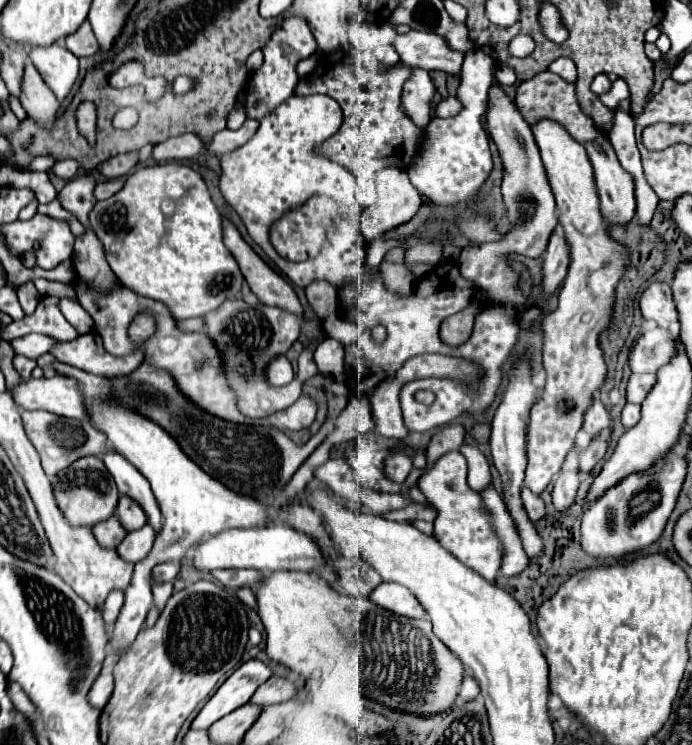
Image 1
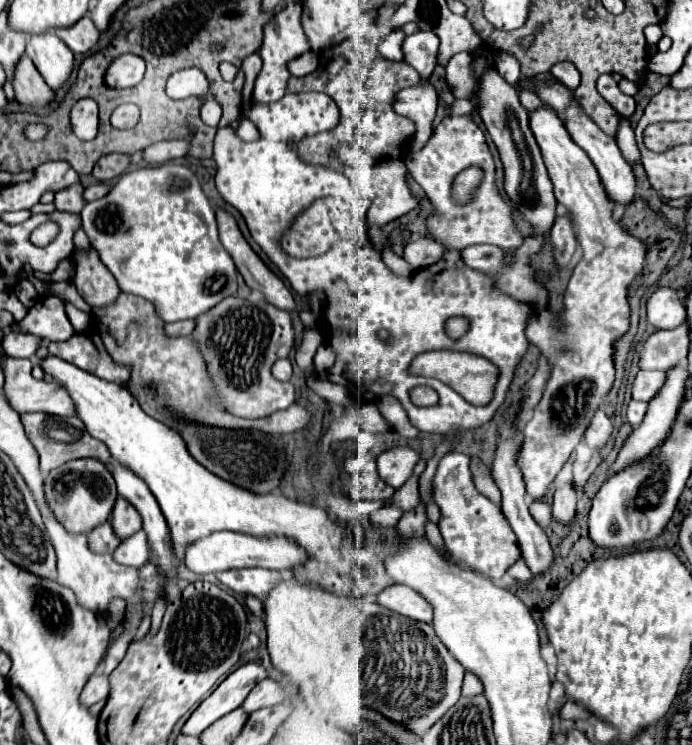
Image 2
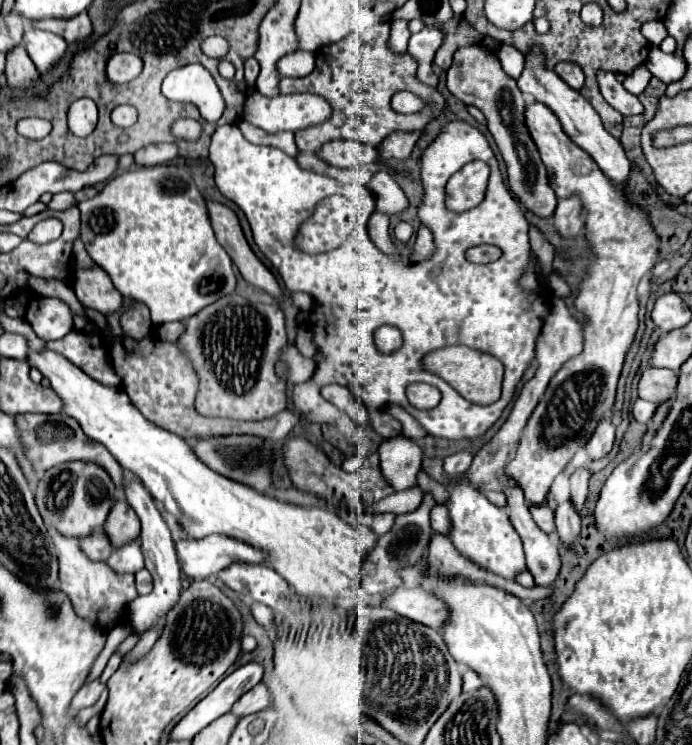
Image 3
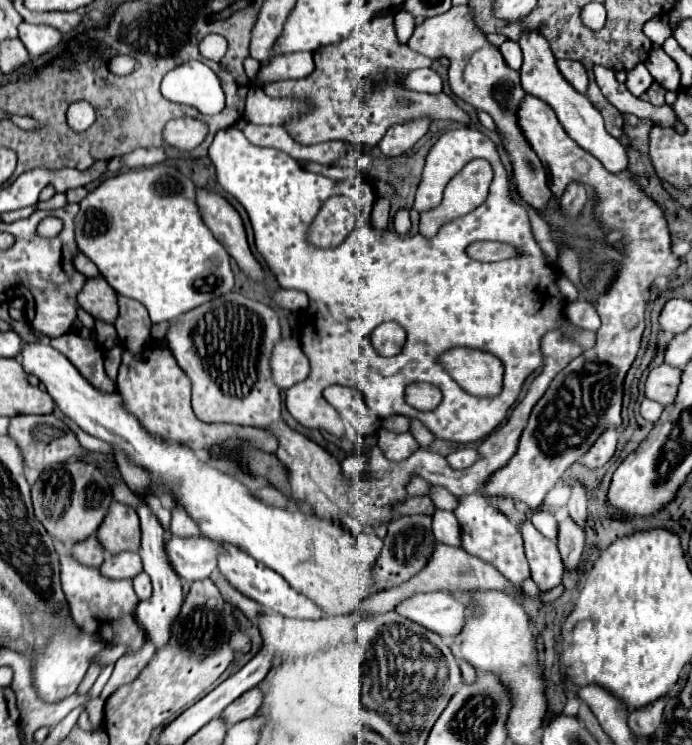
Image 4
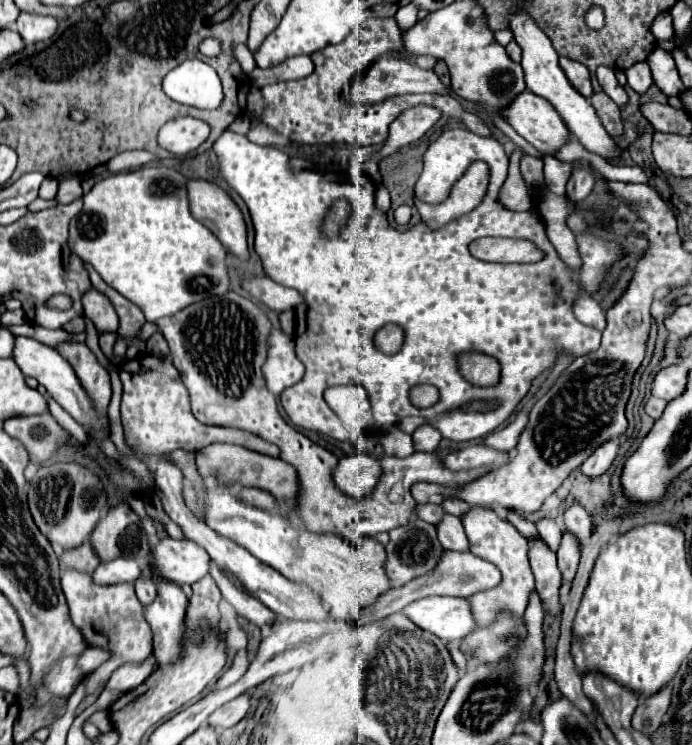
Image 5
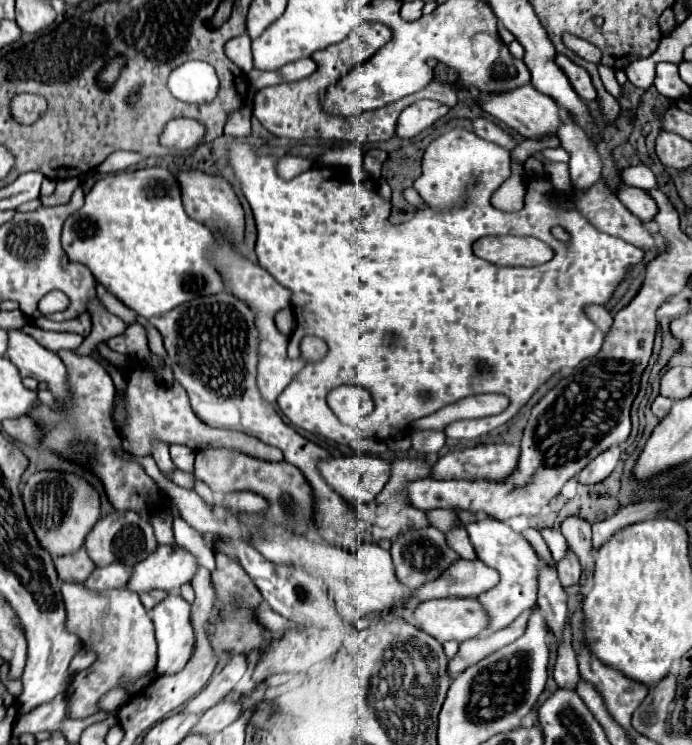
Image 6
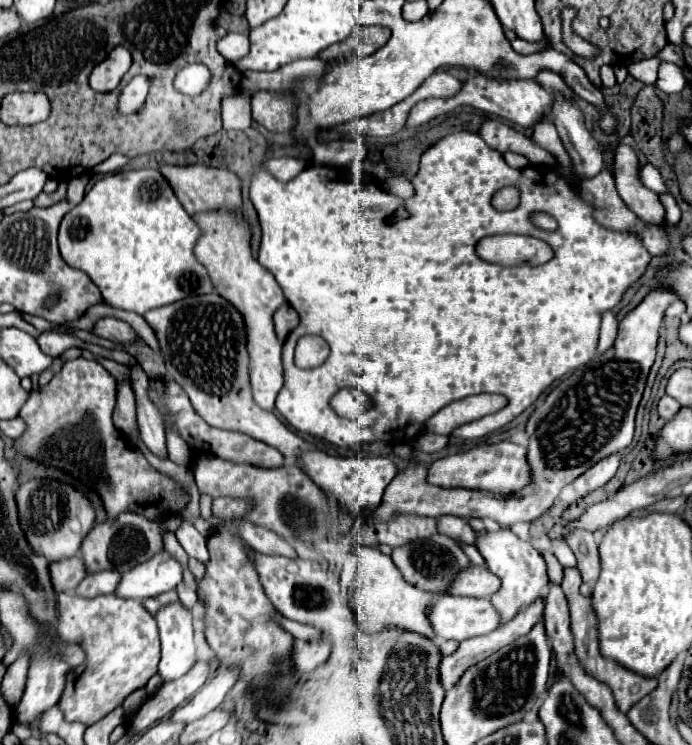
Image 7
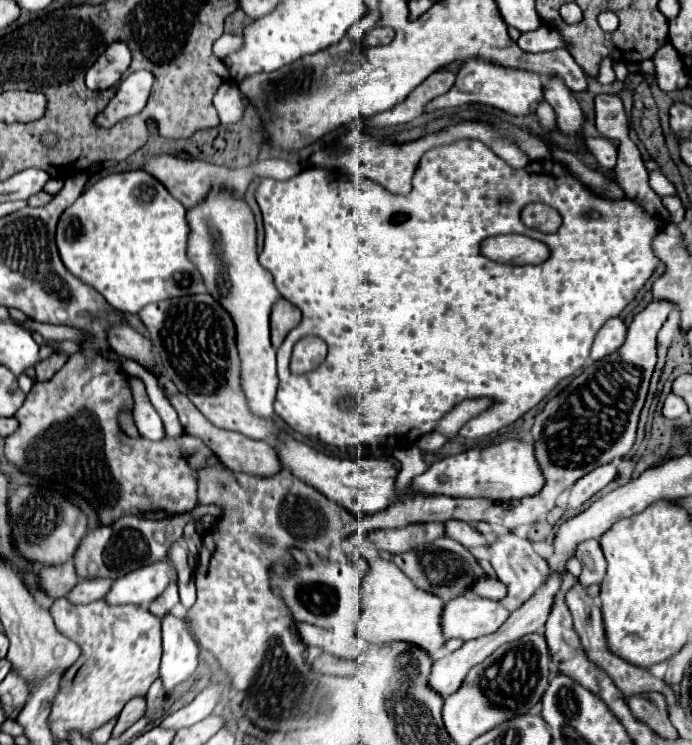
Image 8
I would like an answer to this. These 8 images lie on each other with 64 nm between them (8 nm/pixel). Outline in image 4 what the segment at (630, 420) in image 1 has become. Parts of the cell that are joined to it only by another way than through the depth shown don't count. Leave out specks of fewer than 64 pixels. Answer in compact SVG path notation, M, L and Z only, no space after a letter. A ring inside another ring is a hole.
M646 398L646 400L642 402L642 406L640 406L640 414L642 414L646 420L656 422L656 420L660 418L660 414L662 414L662 406L660 406L658 402Z

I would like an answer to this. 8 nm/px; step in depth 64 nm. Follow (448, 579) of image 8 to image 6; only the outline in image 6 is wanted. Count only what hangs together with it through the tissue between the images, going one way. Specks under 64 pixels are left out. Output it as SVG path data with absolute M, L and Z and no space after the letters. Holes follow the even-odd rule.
M424 528L424 532L404 532L400 540L392 542L390 554L396 566L398 580L408 588L420 588L422 584L438 580L446 568L460 560L460 554L448 546L446 536L436 528Z

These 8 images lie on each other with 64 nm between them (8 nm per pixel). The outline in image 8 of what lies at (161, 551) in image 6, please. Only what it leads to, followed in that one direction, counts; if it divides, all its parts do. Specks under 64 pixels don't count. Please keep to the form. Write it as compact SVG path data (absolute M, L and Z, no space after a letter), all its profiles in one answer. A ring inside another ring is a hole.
M168 560L148 568L138 568L136 572L128 572L120 580L114 580L110 592L104 596L104 602L148 606L164 592L172 578L176 578L176 570Z

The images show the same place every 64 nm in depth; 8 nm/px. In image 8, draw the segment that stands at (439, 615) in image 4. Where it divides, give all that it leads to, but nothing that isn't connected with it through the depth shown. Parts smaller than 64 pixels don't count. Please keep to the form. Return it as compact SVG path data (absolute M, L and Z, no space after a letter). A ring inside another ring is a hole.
M460 596L460 600L452 600L444 608L444 634L448 638L474 640L496 632L508 616L510 610L494 600Z

